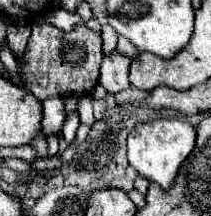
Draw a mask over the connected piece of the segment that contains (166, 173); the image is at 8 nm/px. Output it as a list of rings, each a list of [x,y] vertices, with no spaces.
[[[157,118],[145,124],[137,124],[127,138],[129,164],[149,182],[157,182],[161,188],[171,188],[179,166],[195,148],[195,126],[179,118]]]

